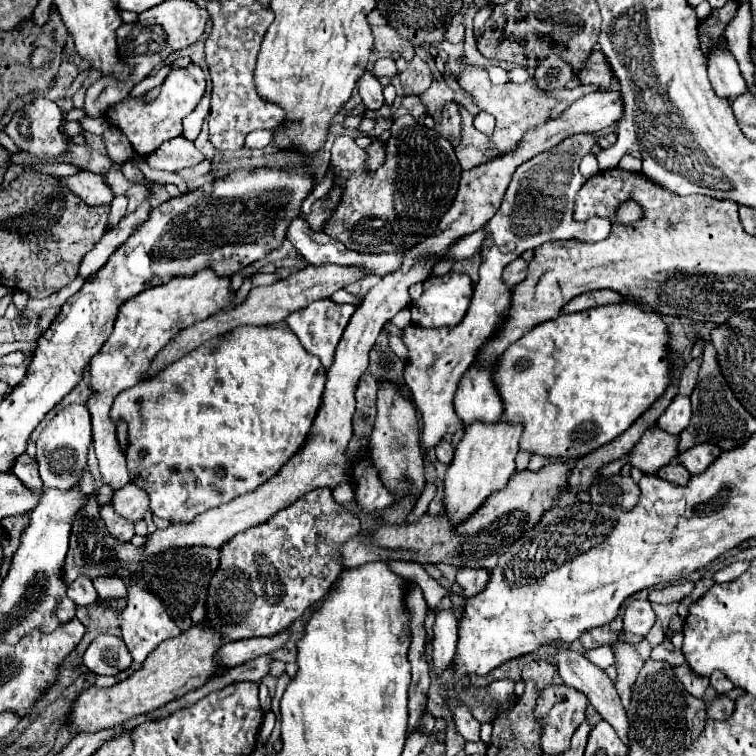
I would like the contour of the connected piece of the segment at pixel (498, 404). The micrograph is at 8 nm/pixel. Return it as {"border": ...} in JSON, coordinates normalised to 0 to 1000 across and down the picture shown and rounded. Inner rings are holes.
{"border":[[[626,478],[623,485],[612,493],[607,512],[604,512],[604,520],[602,520],[602,544],[615,562],[623,562],[626,557],[655,560],[665,549],[665,530],[657,520],[657,512],[652,509],[655,483],[657,483],[657,478],[652,478],[652,483],[628,483],[628,478]]]}

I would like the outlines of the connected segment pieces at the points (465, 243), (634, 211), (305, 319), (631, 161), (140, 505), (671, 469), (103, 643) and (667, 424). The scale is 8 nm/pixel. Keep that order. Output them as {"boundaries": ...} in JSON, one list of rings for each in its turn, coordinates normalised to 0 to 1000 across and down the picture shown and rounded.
{"boundaries":[[[[642,303],[628,306],[628,308],[623,308],[623,311],[607,316],[607,319],[594,329],[594,335],[591,335],[589,340],[599,340],[602,345],[615,345],[615,343],[620,343],[620,340],[626,340],[626,337],[631,337],[631,335],[636,332],[639,316],[642,316]]],[[[827,269],[827,271],[821,271],[819,276],[816,276],[816,292],[819,295],[835,295],[835,292],[843,292],[843,290],[848,290],[848,284],[851,284],[851,276],[843,271],[843,269]]],[[[430,393],[430,396],[425,396],[425,398],[414,398],[411,403],[406,403],[406,406],[396,409],[396,411],[385,414],[385,417],[377,422],[377,427],[380,427],[380,430],[385,433],[385,438],[396,446],[398,456],[401,456],[409,467],[419,470],[419,472],[425,475],[427,485],[435,488],[435,485],[440,483],[443,459],[446,459],[446,454],[448,454],[448,448],[451,448],[451,443],[454,443],[454,435],[459,433],[459,425],[462,425],[464,417],[470,414],[470,409],[472,409],[470,403],[446,403],[446,401],[440,401],[435,393]]],[[[827,205],[827,208],[821,210],[819,221],[827,224],[827,226],[835,226],[835,229],[845,229],[845,226],[848,226],[848,210],[840,208],[840,205]]],[[[171,639],[163,647],[152,649],[147,665],[157,681],[163,681],[168,689],[179,692],[179,689],[189,687],[197,673],[197,655],[189,647],[184,647],[181,642]]],[[[885,612],[885,615],[880,615],[869,623],[869,631],[880,634],[880,636],[888,636],[893,642],[906,642],[914,628],[911,628],[911,623],[906,623],[906,618],[901,612],[893,612],[893,615]]],[[[131,840],[120,848],[110,866],[110,877],[128,893],[155,893],[173,880],[173,864],[152,840]]],[[[896,522],[880,541],[880,546],[872,552],[869,565],[888,575],[898,575],[911,562],[911,554],[914,554],[914,530],[911,525]]]]}

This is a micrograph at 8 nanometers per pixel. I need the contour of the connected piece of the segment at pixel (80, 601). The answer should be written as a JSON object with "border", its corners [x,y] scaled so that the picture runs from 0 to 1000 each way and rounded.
{"border":[[[102,763],[91,776],[89,776],[89,790],[99,800],[123,800],[128,795],[128,782],[120,771],[118,763]]]}

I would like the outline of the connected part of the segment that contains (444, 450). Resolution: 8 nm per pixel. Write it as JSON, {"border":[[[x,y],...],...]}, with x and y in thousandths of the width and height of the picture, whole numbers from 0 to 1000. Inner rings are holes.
{"border":[[[581,583],[578,591],[575,591],[575,599],[578,599],[578,607],[581,607],[586,615],[594,615],[597,607],[599,607],[599,591],[597,591],[597,586],[591,586],[591,583]]]}

